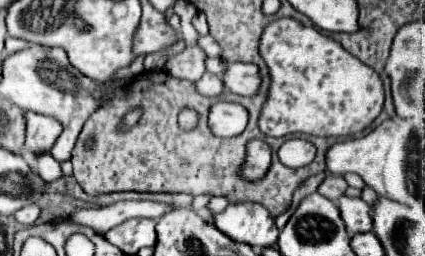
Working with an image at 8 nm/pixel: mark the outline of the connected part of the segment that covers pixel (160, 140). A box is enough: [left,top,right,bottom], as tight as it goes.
[72,70,332,217]

